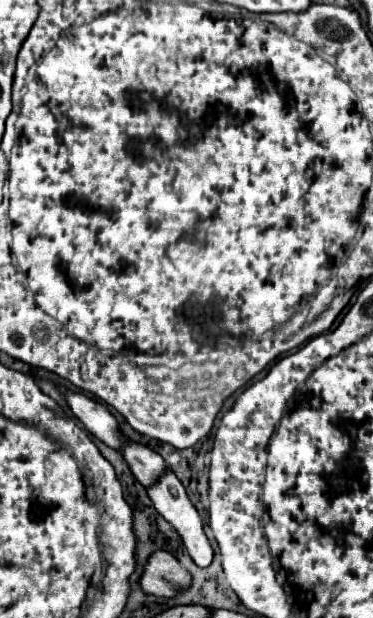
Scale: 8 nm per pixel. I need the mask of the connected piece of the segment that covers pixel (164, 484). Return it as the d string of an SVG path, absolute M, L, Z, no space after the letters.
M171 470L165 472L165 476L159 478L159 484L153 484L151 488L147 488L147 492L149 492L149 498L153 500L155 510L157 510L157 512L177 530L177 534L181 536L181 540L183 540L183 544L185 544L185 548L187 548L191 560L193 560L197 566L207 568L207 566L213 562L213 548L211 548L207 536L205 536L205 532L203 532L203 520L201 520L199 512L195 510L195 506L191 504L189 496L187 496L183 484L177 480L177 476L175 476Z

